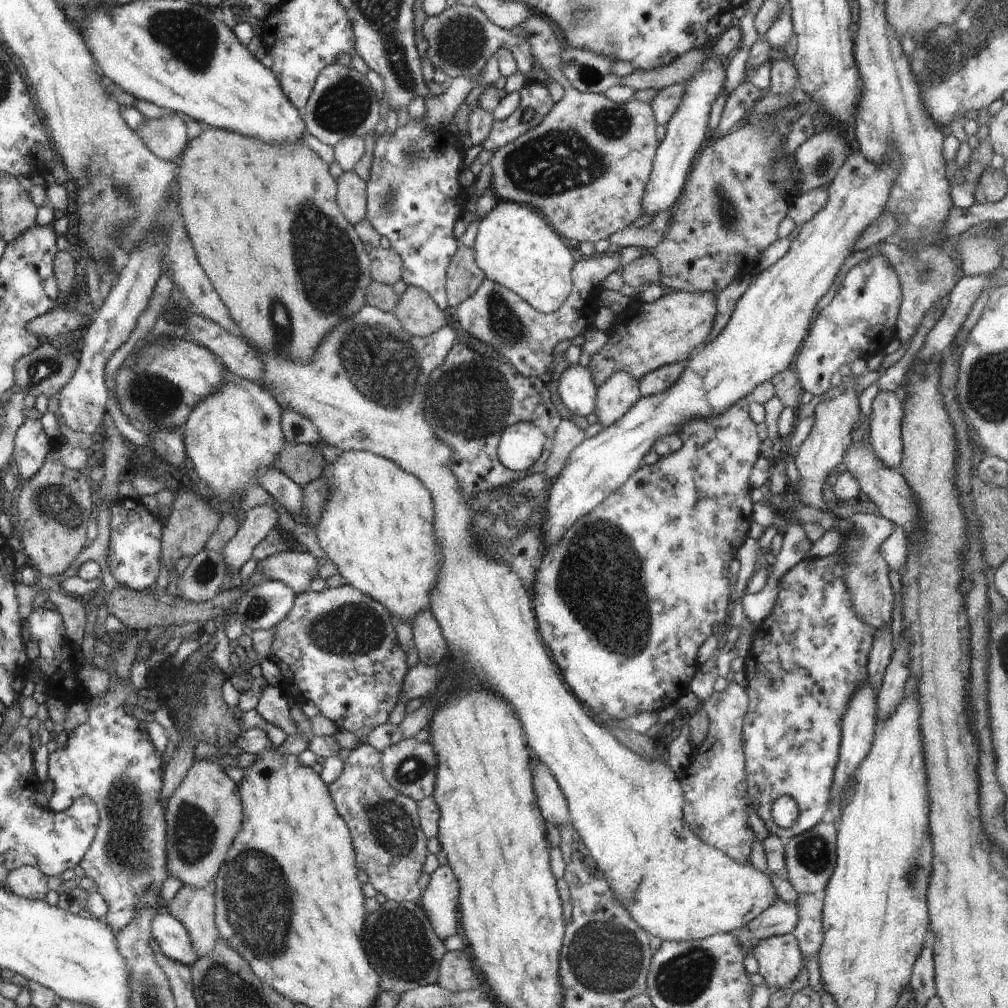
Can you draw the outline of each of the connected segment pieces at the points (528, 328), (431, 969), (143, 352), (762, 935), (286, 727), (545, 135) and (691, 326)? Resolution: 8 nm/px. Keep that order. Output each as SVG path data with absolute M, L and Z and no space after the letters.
M610 253L594 254L588 260L580 260L572 269L570 296L560 308L548 314L538 312L515 292L485 278L481 287L456 307L456 318L466 334L490 344L516 372L526 378L543 378L553 360L552 351L556 344L568 338L578 342L594 326L594 316L599 309L600 285L620 266L623 266L620 257Z
M387 900L365 918L364 952L378 973L382 991L402 996L421 986L438 985L439 964L447 950L422 907L410 901L401 903Z
M151 334L138 342L119 367L113 397L136 430L152 435L160 429L181 428L192 407L223 383L225 372L220 358L188 338L167 339Z
M780 898L760 916L734 931L744 954L757 946L760 939L788 936L797 927L799 912L797 902L784 903Z
M264 686L256 709L264 720L281 728L287 735L298 733L289 713L288 699L278 686Z
M540 14L528 15L519 24L529 42L533 58L564 88L564 95L535 127L511 143L499 148L490 161L492 175L490 188L499 201L528 205L544 216L556 234L590 242L607 239L629 227L641 214L641 200L649 181L653 160L659 147L656 137L657 122L650 103L632 99L617 103L598 93L576 90L560 68L560 54L564 40L556 34L550 20Z
M668 289L665 294L651 303L634 299L625 307L615 320L612 329L607 330L607 341L598 353L591 356L588 370L592 375L592 380L597 387L601 387L604 381L615 372L627 372L638 382L648 373L674 363L687 361L696 348L700 348L707 340L712 328L714 317L717 311L716 296L712 291L686 292Z

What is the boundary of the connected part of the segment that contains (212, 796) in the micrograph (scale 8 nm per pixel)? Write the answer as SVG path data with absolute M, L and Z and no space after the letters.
M197 758L186 776L180 781L178 788L169 796L165 804L167 822L167 873L181 880L184 885L201 889L215 878L236 833L240 830L243 810L239 788L226 775L223 768L211 759Z

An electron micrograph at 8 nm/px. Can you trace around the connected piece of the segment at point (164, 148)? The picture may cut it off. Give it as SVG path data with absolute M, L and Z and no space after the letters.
M174 113L155 119L145 117L134 132L160 160L177 164L190 142L188 125Z

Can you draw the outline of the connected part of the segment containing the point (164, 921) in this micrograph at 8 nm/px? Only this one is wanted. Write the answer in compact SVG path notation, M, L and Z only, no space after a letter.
M165 908L154 915L151 933L167 959L187 967L196 962L197 954L188 930L182 922L166 912Z

